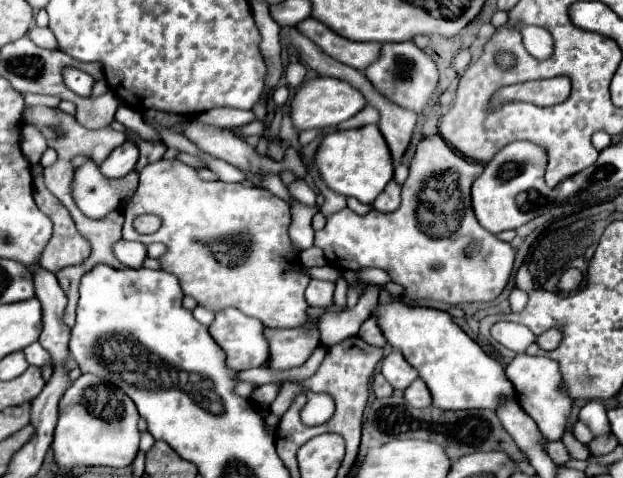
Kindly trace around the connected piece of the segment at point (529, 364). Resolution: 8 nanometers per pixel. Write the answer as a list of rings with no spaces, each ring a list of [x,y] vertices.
[[[518,354],[508,366],[506,366],[506,376],[514,384],[516,398],[520,406],[534,418],[540,434],[548,438],[550,442],[560,440],[570,416],[572,400],[568,398],[566,392],[562,392],[562,380],[560,380],[560,370],[558,364],[550,358],[532,358],[526,354]]]

